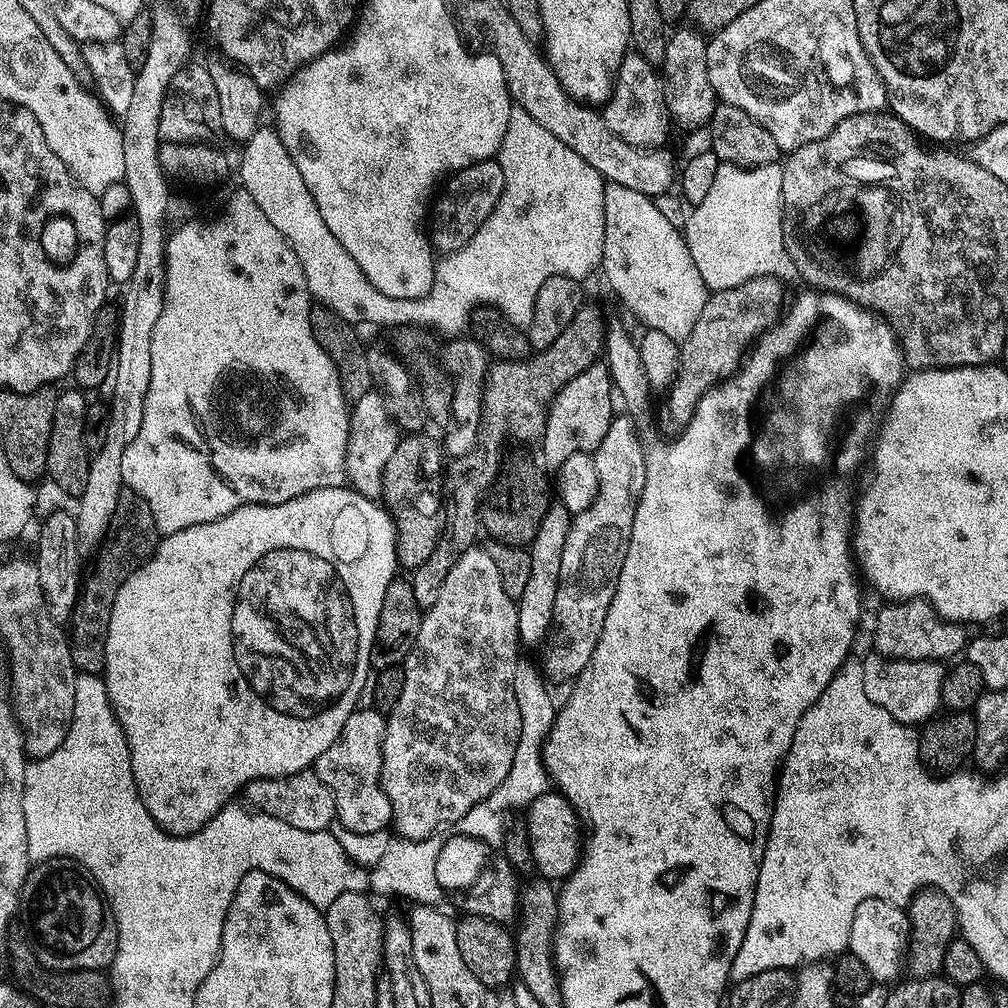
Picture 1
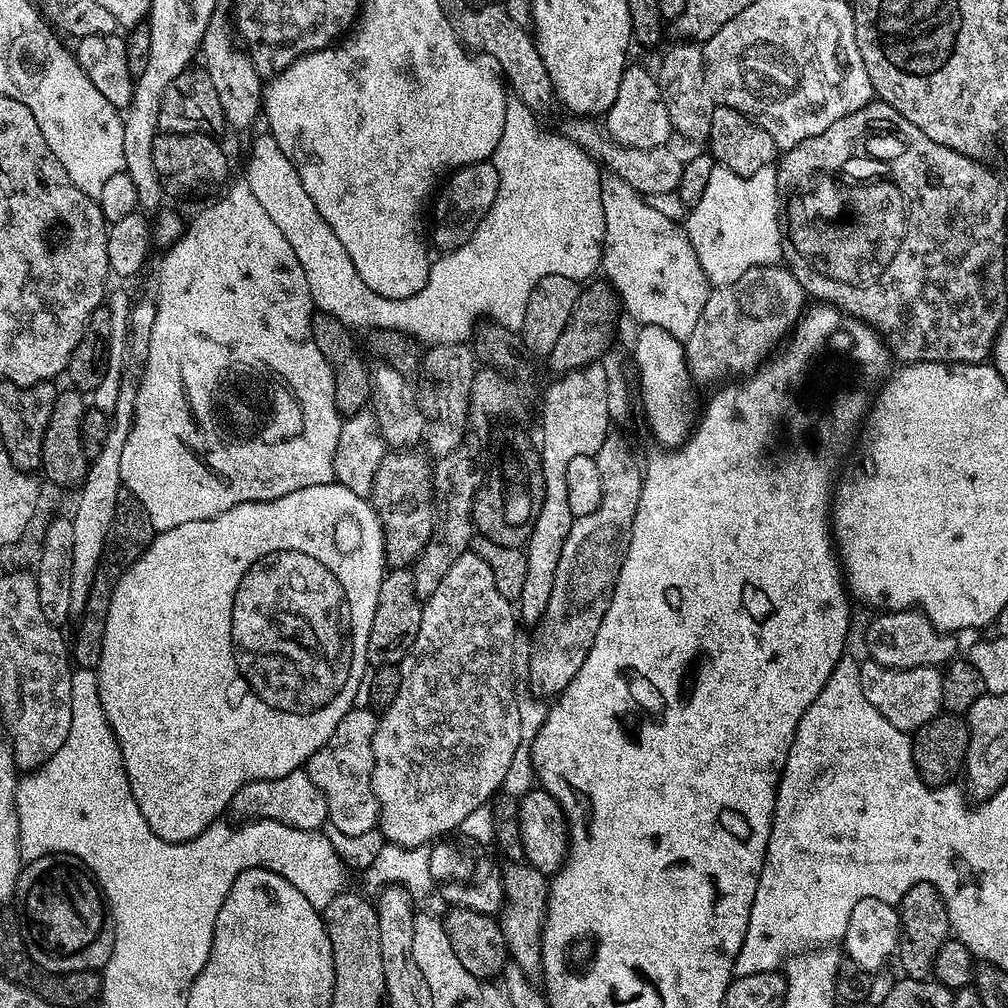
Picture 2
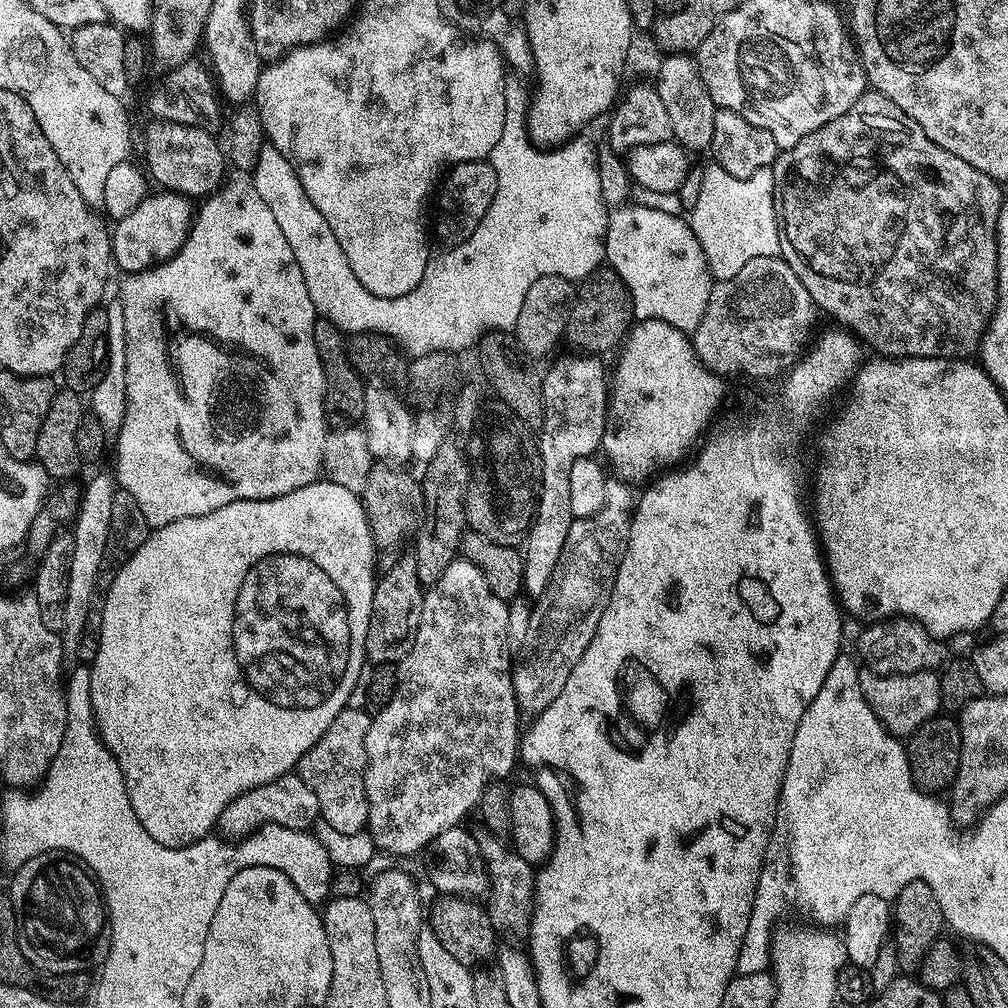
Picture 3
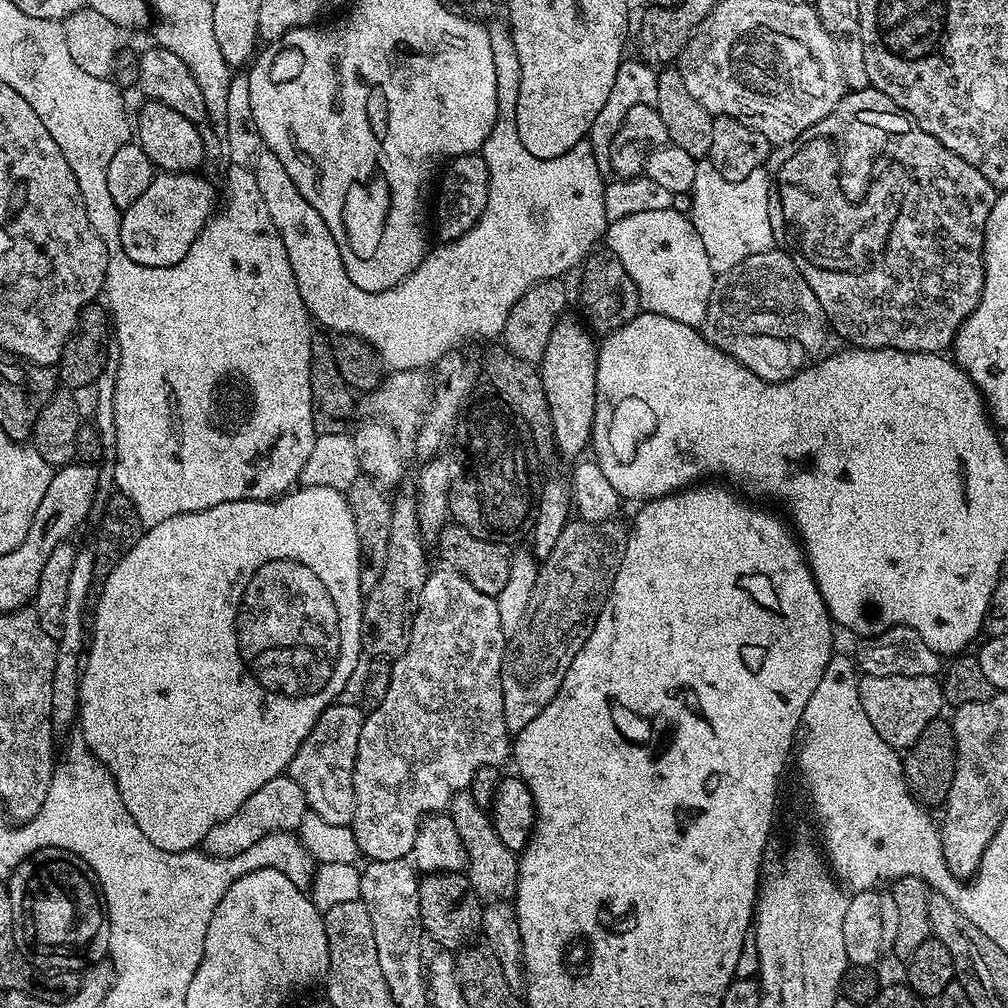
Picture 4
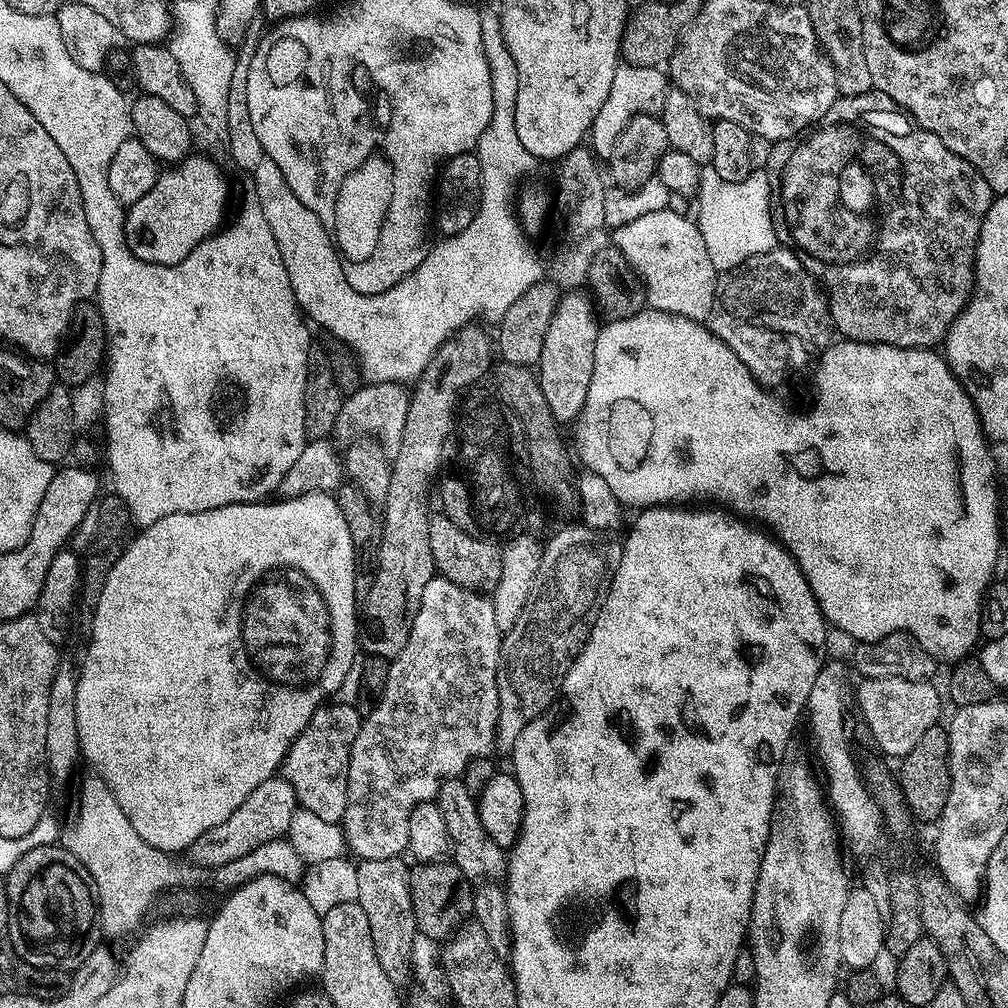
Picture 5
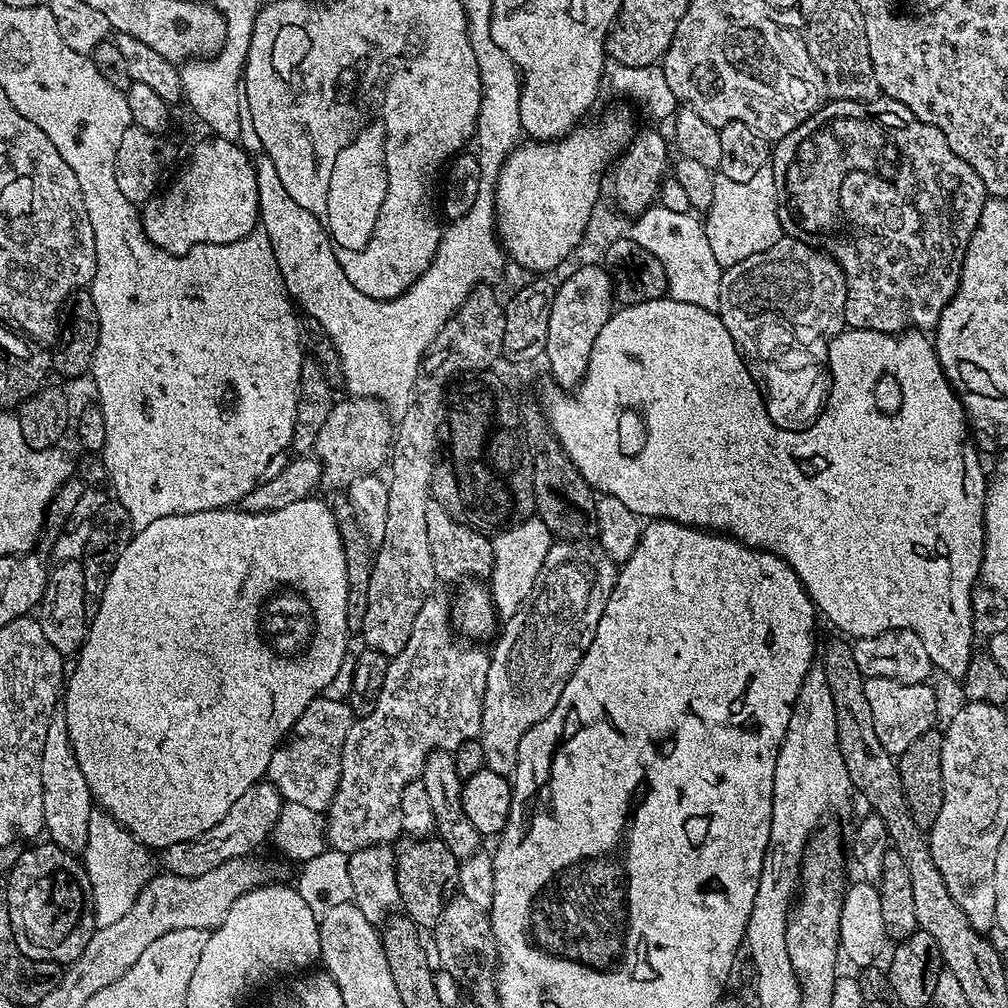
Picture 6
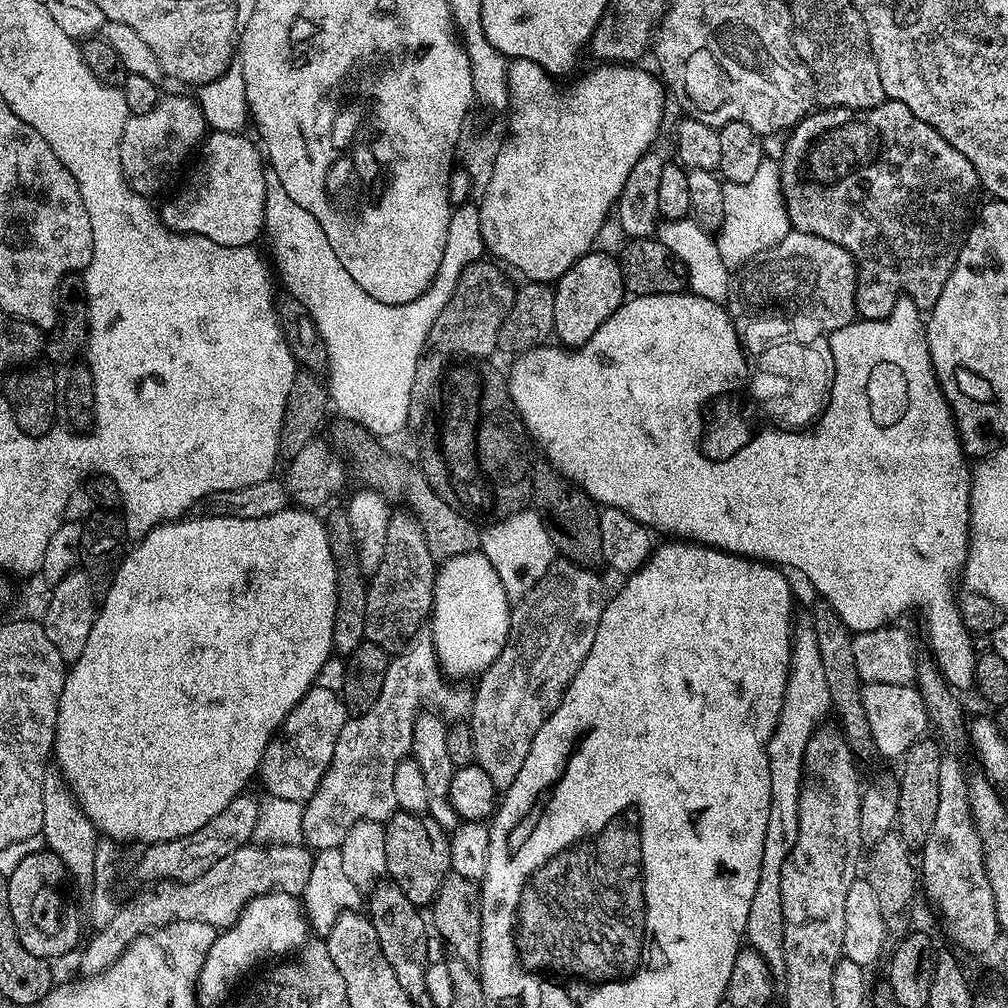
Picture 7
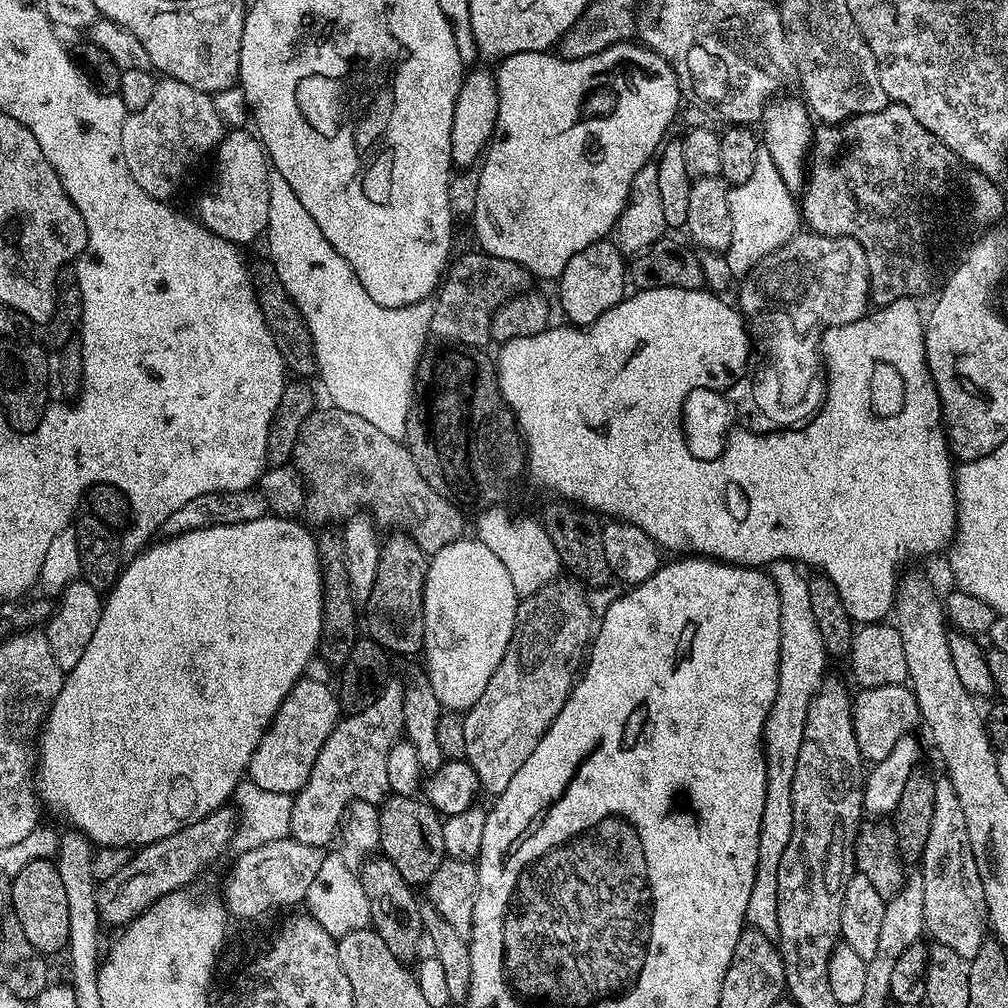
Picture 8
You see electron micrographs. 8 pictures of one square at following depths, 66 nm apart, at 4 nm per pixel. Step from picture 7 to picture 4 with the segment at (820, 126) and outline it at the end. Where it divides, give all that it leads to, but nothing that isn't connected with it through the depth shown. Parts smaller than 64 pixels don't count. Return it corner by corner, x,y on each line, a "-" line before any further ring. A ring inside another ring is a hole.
871,86
849,91
840,99
838,106
822,118
822,122
810,126
796,140
773,147
767,167
774,177
774,199
768,205
773,241
792,257
802,278
806,278
810,290
814,290
831,331
857,348
947,353
953,347
958,330
982,298
986,218
990,218
990,210
998,195
990,182
969,162
954,154
954,150
938,142
934,134
926,134
926,130
918,127
911,116
901,112
895,102
886,98
886,94

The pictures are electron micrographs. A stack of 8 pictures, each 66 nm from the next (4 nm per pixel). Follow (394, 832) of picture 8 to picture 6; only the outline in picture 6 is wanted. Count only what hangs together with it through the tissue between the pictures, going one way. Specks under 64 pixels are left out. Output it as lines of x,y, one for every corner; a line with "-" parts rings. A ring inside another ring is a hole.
404,838
395,845
394,851
403,915
410,917
421,930
435,929
446,903
444,891
458,885
460,861
438,838

